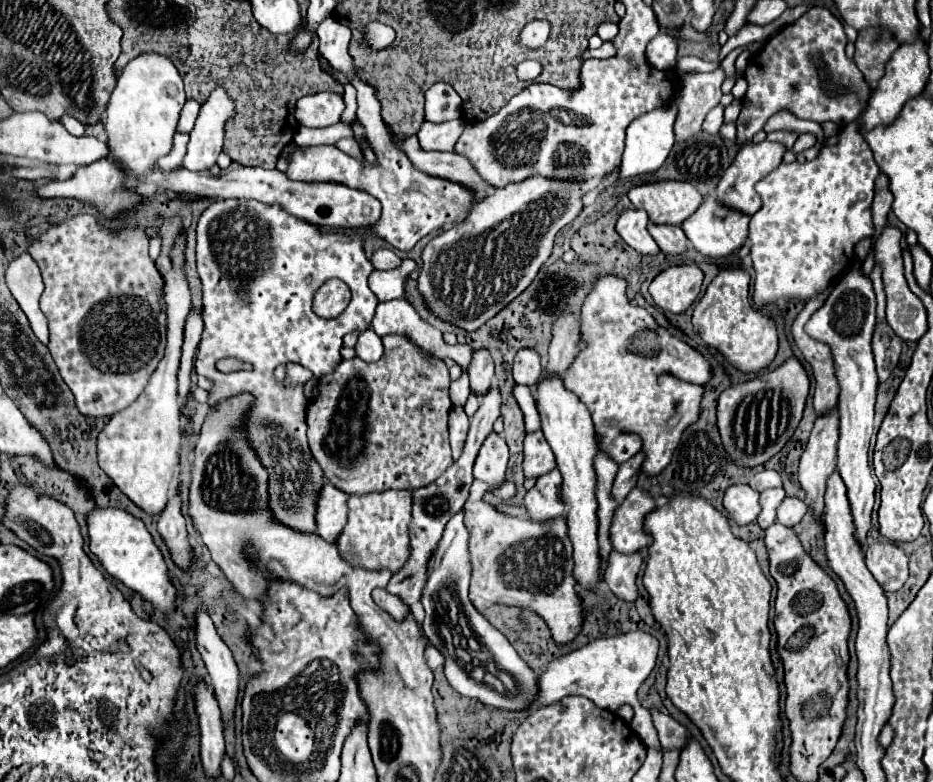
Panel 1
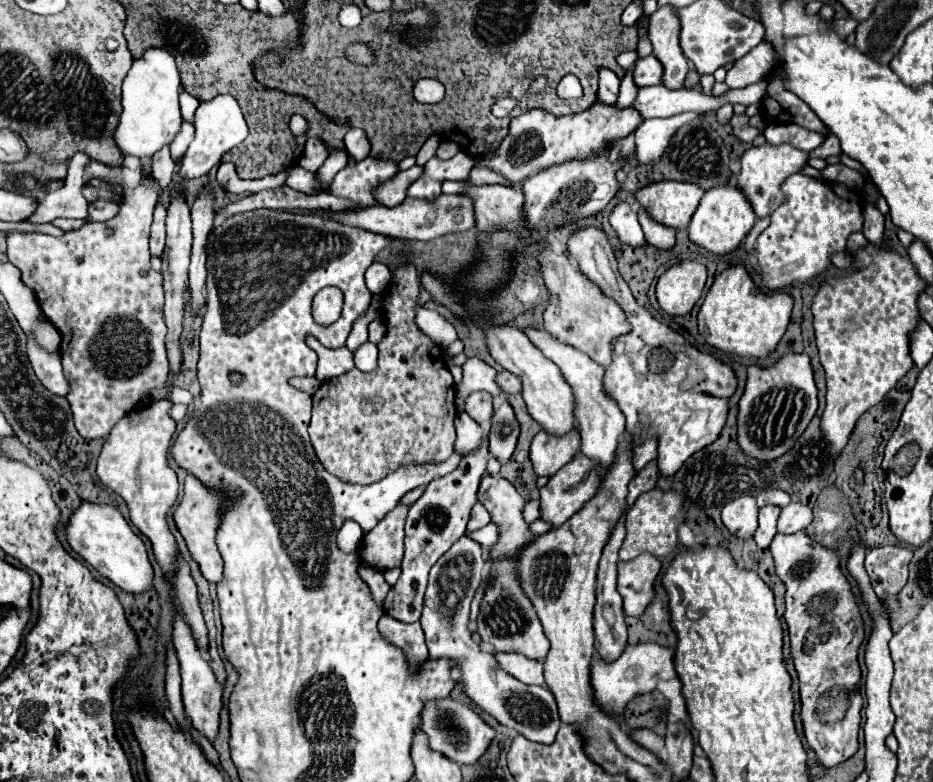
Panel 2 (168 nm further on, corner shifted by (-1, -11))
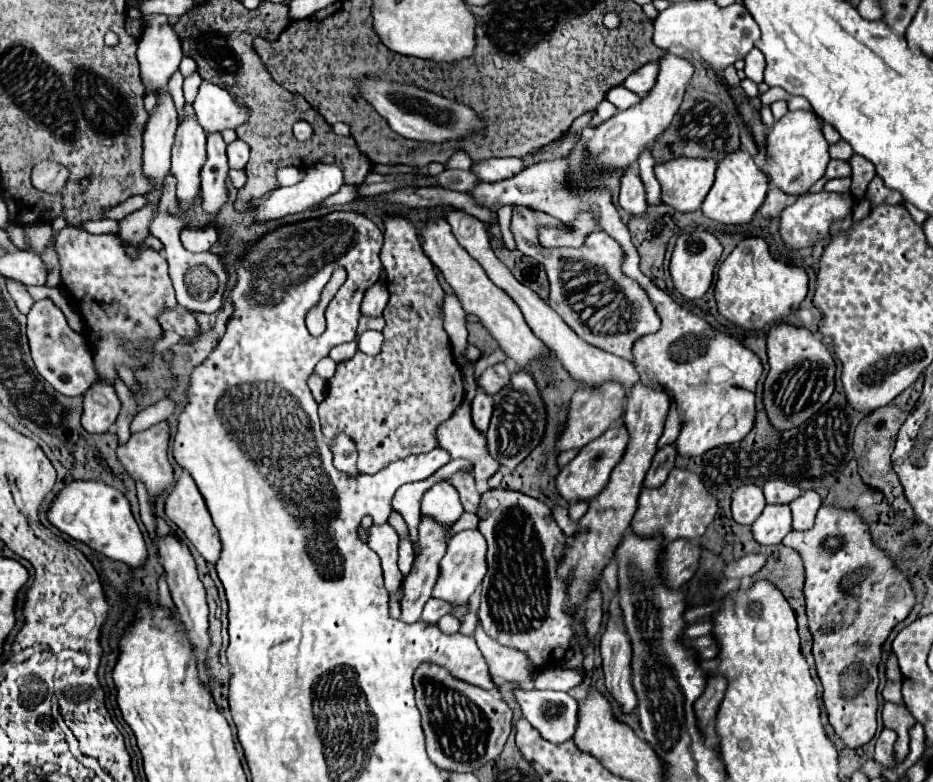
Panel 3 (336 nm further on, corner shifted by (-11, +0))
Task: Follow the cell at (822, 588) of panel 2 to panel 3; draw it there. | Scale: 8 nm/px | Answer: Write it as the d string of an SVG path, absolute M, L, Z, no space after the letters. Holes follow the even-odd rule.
M821 507L815 517L813 529L789 531L783 539L783 545L795 549L805 565L803 593L807 603L807 621L813 635L813 657L817 665L817 675L823 685L823 707L827 711L829 723L847 747L863 747L873 739L877 731L877 665L881 661L881 645L891 629L909 615L915 603L915 595L909 587L907 577L899 573L893 561L873 545L867 525L859 519L855 511Z

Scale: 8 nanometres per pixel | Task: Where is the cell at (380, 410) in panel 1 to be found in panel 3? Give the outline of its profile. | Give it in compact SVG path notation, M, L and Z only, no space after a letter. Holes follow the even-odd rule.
M387 217L385 219L385 243L381 249L381 263L387 269L389 303L383 311L387 321L383 329L383 349L379 355L369 357L357 353L355 357L337 365L335 375L327 381L325 399L319 403L319 419L323 435L333 441L337 433L345 433L357 445L357 469L361 473L377 473L397 459L405 459L413 453L429 453L437 447L437 425L447 421L457 405L465 399L463 371L455 363L449 337L443 329L443 299L445 293L435 277L433 263L425 255L415 227L409 219Z

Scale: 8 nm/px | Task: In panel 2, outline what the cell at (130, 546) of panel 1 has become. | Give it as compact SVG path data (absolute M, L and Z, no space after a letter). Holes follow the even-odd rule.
M81 502L77 510L71 512L65 530L67 544L85 560L89 562L101 576L109 578L121 590L131 594L141 594L151 588L153 582L153 568L145 550L143 540L129 528L125 518L115 506L109 504L91 504Z

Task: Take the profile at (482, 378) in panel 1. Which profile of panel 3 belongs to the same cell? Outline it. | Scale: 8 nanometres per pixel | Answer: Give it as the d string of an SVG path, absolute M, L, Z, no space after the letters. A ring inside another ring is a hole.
M477 389L477 395L475 395L475 399L471 401L471 417L473 417L473 423L477 425L477 429L481 429L483 433L485 433L487 427L489 427L491 413L493 413L493 395L481 393L481 391Z

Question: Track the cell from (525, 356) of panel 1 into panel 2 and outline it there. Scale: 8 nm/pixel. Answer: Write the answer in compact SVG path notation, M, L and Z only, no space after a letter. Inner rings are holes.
M499 372L497 374L497 384L505 394L519 394L521 392L521 384L519 384L517 376L511 376L509 372Z

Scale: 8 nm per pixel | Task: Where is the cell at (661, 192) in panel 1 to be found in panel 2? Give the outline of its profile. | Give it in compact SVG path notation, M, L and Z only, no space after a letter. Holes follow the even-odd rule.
M663 180L653 182L635 192L637 202L661 224L675 230L687 228L699 200L703 198L703 188L691 182Z

